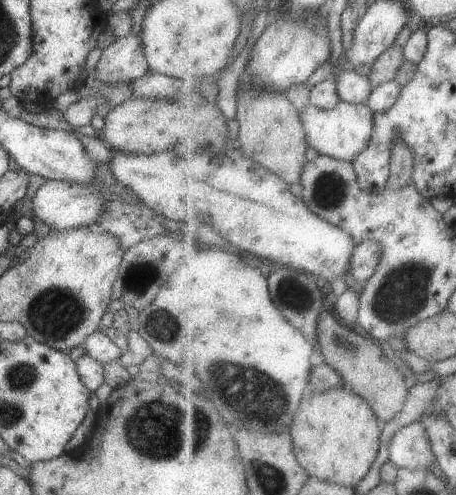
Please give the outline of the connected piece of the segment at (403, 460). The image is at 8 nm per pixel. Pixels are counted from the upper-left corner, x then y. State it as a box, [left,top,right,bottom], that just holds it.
[389,420,438,469]

